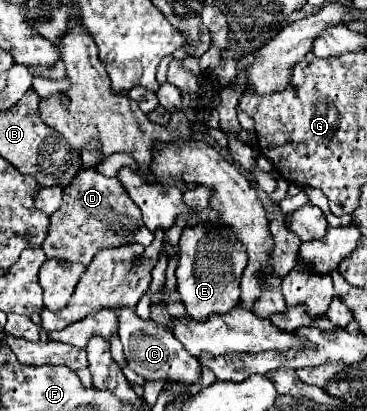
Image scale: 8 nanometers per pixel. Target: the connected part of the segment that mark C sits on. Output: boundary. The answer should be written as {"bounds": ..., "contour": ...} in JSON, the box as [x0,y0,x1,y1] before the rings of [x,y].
{"bounds":[118,309,200,387],"contour":[[[118,309],[118,337],[124,345],[124,357],[128,367],[140,373],[148,381],[176,381],[186,387],[200,381],[200,361],[190,357],[182,345],[178,345],[176,337],[156,325],[154,321],[142,321],[134,315],[134,309]]]}

